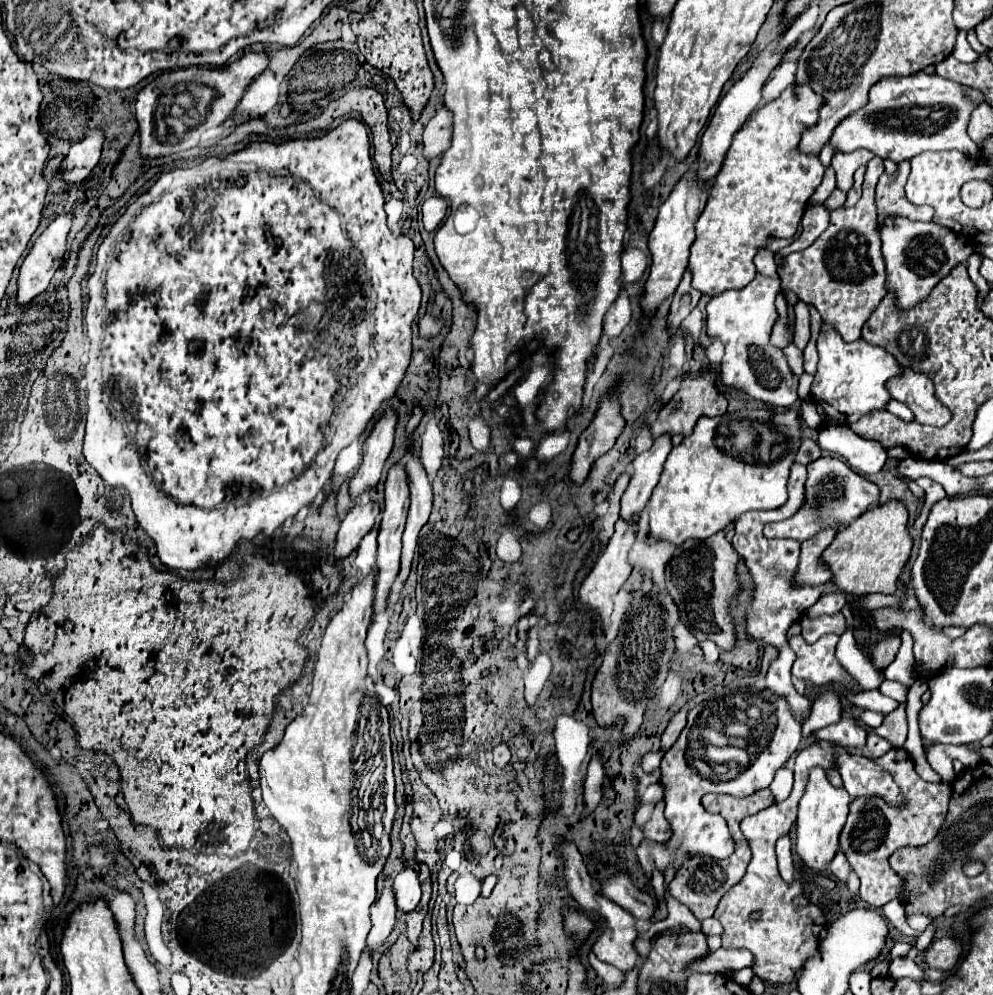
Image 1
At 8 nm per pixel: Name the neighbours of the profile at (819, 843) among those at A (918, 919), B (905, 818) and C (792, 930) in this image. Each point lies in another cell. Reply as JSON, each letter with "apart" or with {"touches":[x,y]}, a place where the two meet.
{"A":"apart","B":{"touches":[844,824]},"C":{"touches":[806,782]}}

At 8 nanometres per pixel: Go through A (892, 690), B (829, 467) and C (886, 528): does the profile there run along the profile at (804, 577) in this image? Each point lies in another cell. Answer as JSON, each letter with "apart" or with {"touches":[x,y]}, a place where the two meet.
{"A":"apart","B":{"touches":[820,531]},"C":{"touches":[824,560]}}

